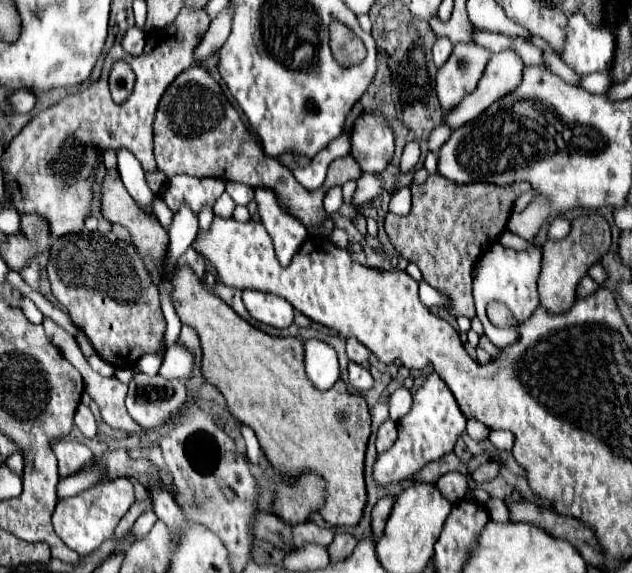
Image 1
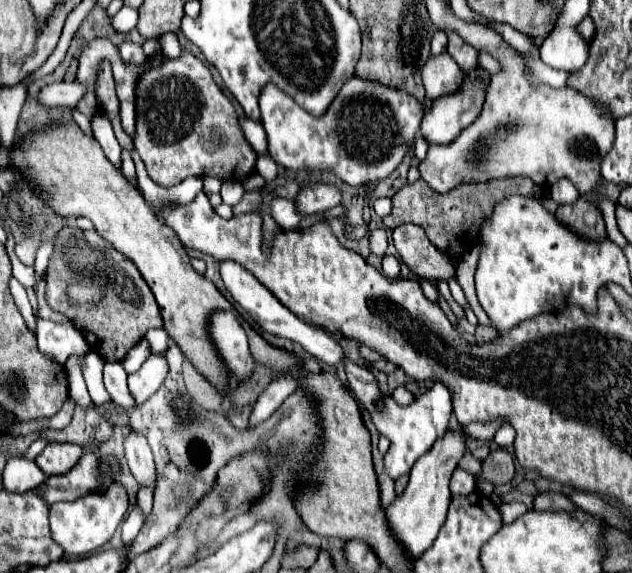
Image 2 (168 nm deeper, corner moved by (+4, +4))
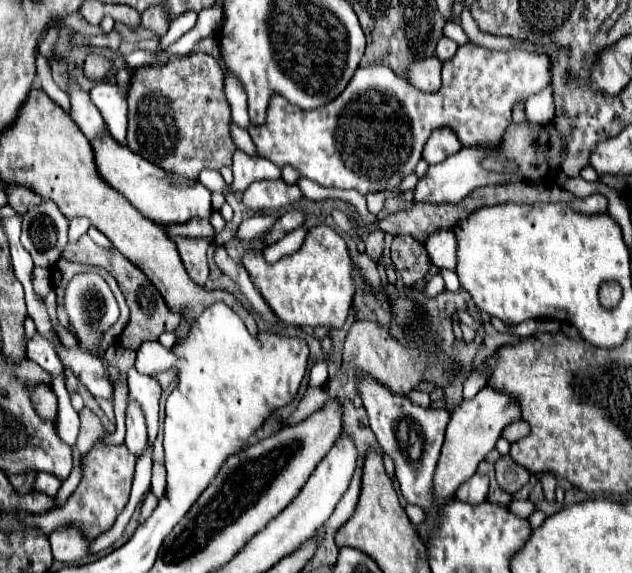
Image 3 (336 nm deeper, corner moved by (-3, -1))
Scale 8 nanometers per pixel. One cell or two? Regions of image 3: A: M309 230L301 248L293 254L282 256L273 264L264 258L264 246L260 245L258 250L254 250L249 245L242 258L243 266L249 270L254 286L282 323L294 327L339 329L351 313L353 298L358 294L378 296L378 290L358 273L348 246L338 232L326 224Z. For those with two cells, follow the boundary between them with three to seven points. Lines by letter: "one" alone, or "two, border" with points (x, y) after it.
A: one

